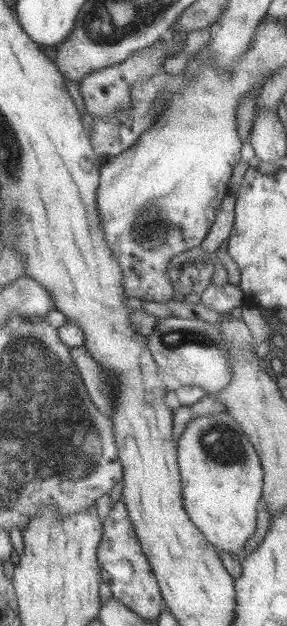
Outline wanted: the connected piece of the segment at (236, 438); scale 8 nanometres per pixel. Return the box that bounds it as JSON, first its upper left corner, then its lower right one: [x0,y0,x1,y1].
[176,411,262,556]

